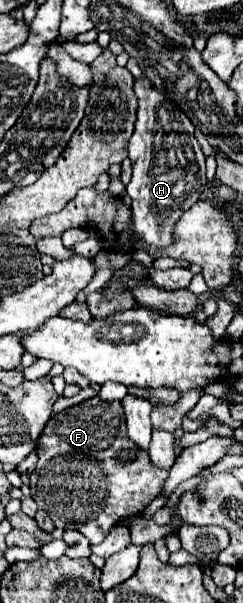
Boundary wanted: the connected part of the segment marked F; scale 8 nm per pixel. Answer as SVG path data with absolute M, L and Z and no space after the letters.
M96 396L48 420L44 434L38 440L38 466L30 474L30 488L38 508L48 512L56 528L74 528L82 532L90 544L100 544L108 536L110 528L120 524L124 516L144 510L148 496L156 496L156 492L160 492L164 476L168 476L168 472L152 468L148 454L142 454L140 448L128 440L122 404L118 400L104 402Z

